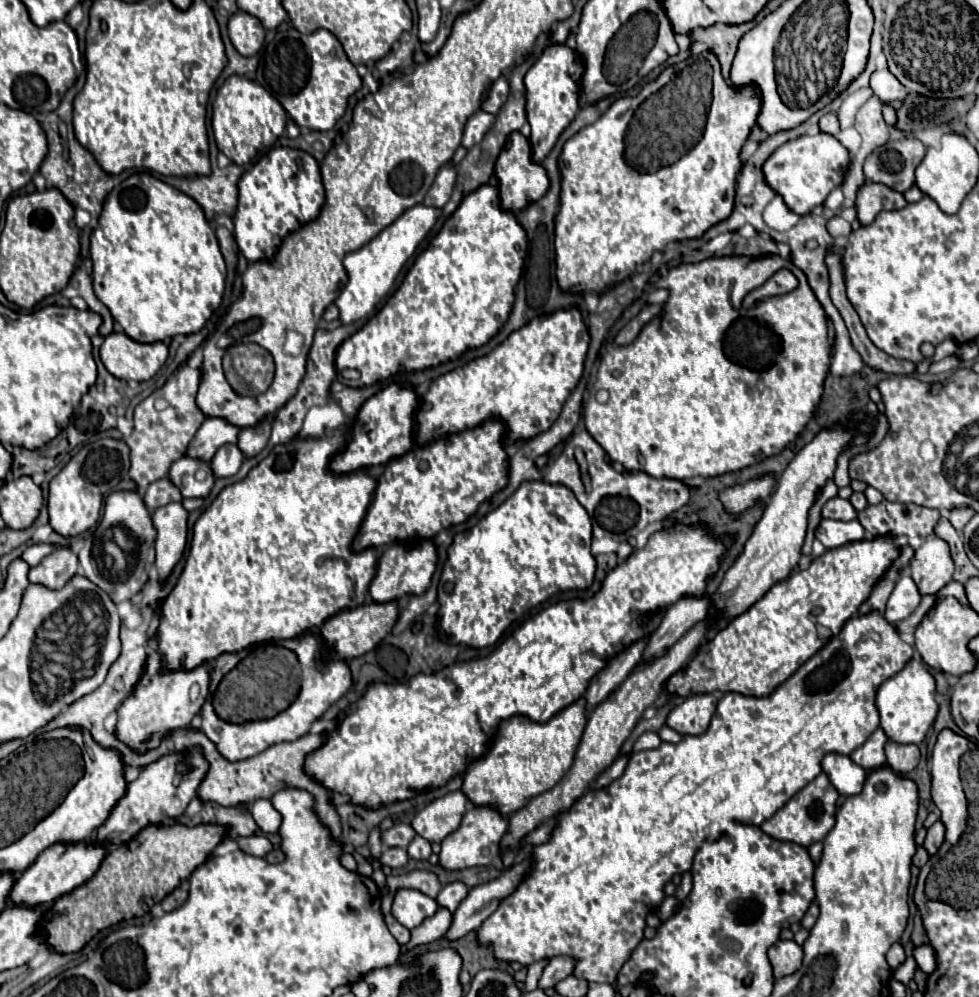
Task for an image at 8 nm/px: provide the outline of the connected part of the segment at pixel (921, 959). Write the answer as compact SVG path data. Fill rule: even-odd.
M920 945L920 947L916 947L916 951L914 951L914 959L916 959L918 967L920 967L926 975L930 975L930 973L934 971L934 967L936 967L934 949L932 949L930 945Z

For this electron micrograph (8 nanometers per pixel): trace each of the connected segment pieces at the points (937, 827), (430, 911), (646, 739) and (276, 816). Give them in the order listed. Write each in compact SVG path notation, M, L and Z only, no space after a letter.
M936 821L936 823L928 829L924 847L928 849L930 855L934 855L934 853L940 849L940 845L942 845L942 841L944 841L944 831L946 831L946 829L944 829L944 823L942 823L942 821Z
M398 889L392 903L392 915L408 929L418 927L426 917L432 917L436 909L436 901L416 889Z
M642 733L642 735L636 739L634 745L636 745L638 749L656 749L660 743L662 743L662 741L660 741L658 733Z
M258 799L250 805L252 817L256 821L256 825L260 827L260 831L264 833L276 833L280 829L282 823L282 815L268 803L268 799Z

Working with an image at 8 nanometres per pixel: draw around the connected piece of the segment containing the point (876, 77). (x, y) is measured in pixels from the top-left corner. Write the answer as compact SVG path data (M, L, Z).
M888 69L874 71L872 77L870 77L870 87L872 87L874 95L886 105L898 105L908 95L904 85Z

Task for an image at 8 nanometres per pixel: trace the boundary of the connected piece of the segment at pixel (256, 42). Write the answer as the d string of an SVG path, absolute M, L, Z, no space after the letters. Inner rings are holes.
M238 11L234 13L234 17L230 17L228 33L230 33L230 41L234 43L236 51L244 57L252 57L262 47L266 31L256 17L244 11Z

